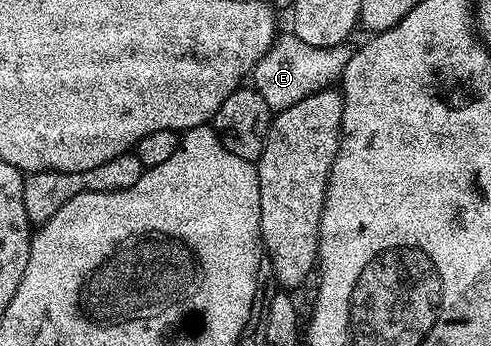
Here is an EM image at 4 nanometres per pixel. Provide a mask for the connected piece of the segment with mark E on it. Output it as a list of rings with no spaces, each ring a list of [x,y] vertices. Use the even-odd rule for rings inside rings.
[[[280,34],[252,71],[253,85],[271,110],[278,113],[317,91],[332,88],[342,78],[352,53],[352,46],[347,43],[329,48],[313,47],[299,40],[295,34]]]

